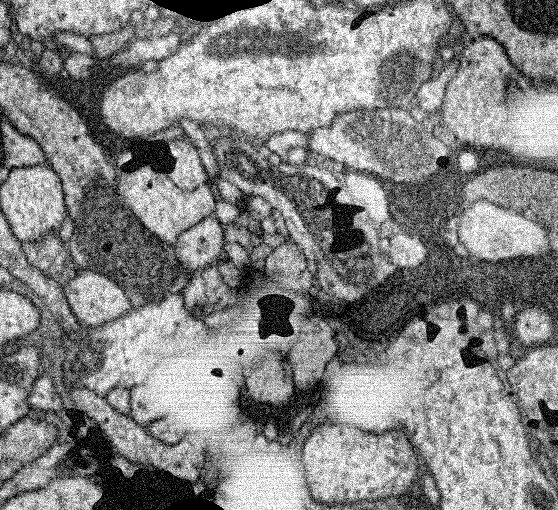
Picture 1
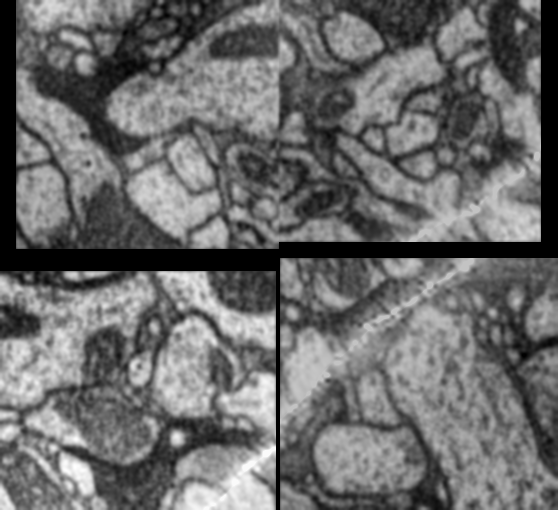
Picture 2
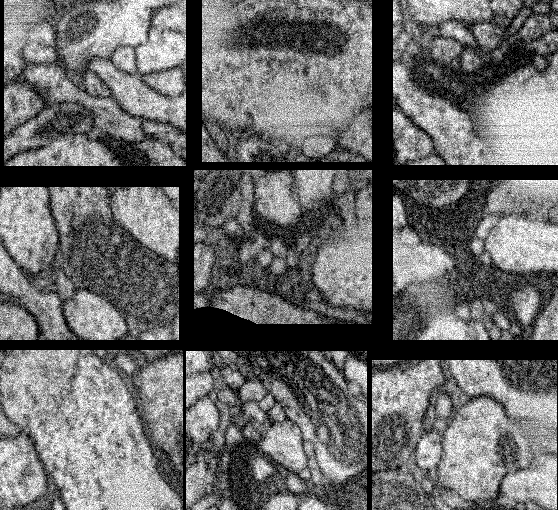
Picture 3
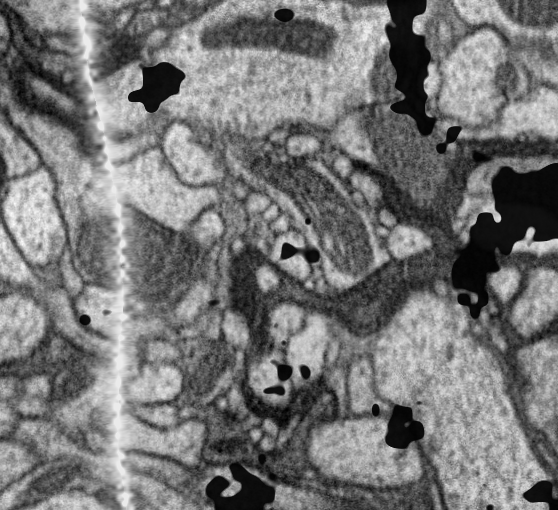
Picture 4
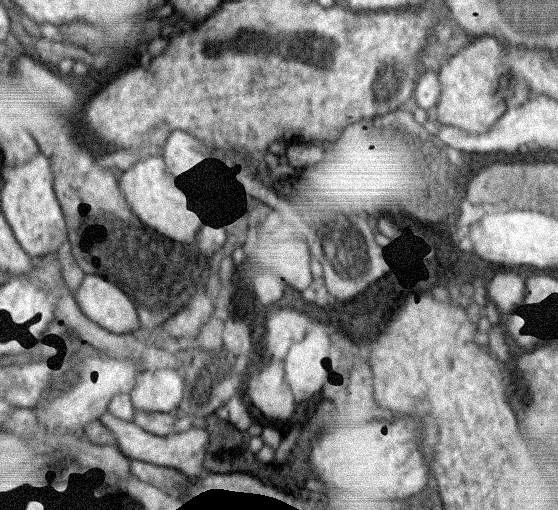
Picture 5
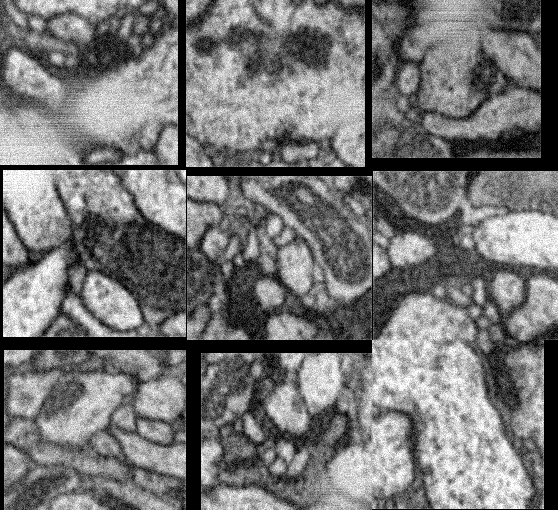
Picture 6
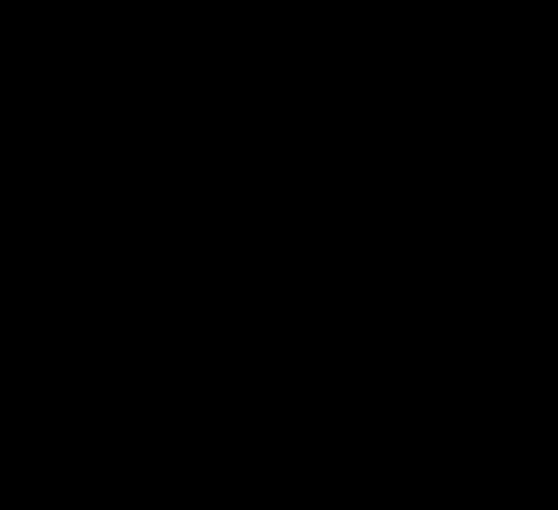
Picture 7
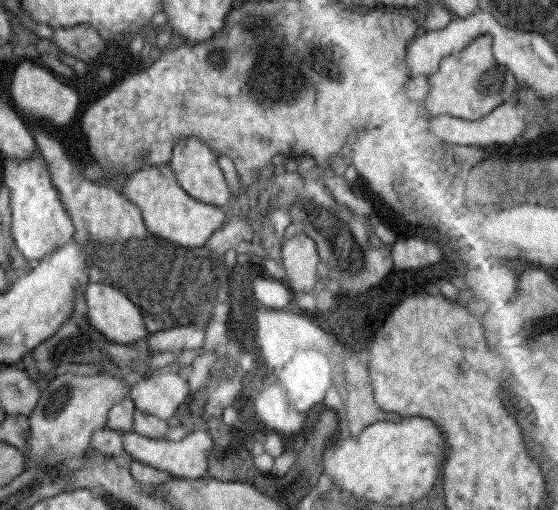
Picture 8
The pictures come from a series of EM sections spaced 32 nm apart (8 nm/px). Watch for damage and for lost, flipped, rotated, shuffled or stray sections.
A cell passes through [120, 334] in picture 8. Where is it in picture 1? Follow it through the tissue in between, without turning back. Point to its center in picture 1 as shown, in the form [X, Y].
[95, 300]

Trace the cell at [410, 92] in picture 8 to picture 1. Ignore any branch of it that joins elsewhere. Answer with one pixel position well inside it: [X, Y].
[432, 93]

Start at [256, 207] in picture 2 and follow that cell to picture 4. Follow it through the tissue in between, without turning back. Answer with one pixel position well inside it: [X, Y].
[258, 202]

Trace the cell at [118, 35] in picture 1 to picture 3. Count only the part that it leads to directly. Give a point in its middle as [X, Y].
[488, 35]

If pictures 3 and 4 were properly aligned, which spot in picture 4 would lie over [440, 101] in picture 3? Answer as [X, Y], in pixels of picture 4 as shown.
[49, 117]

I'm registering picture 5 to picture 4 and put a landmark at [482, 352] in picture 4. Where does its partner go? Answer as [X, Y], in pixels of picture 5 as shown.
[483, 362]

